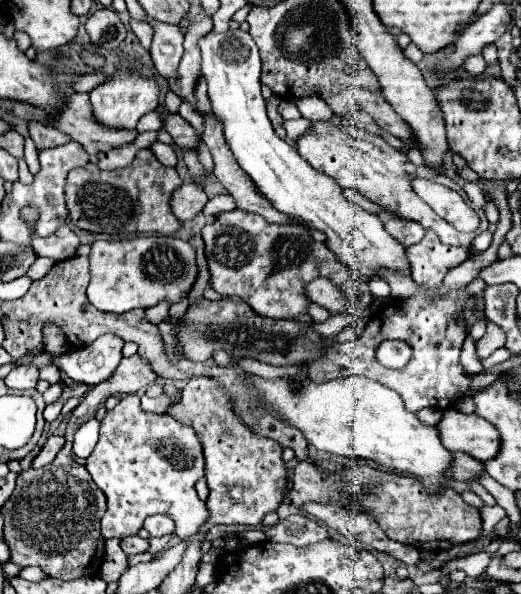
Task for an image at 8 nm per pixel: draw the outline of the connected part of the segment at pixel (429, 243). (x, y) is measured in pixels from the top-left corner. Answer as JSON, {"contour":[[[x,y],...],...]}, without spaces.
{"contour":[[[428,231],[421,242],[408,248],[412,279],[424,289],[438,289],[448,269],[464,263],[466,259],[468,249],[440,243],[434,231]]]}

